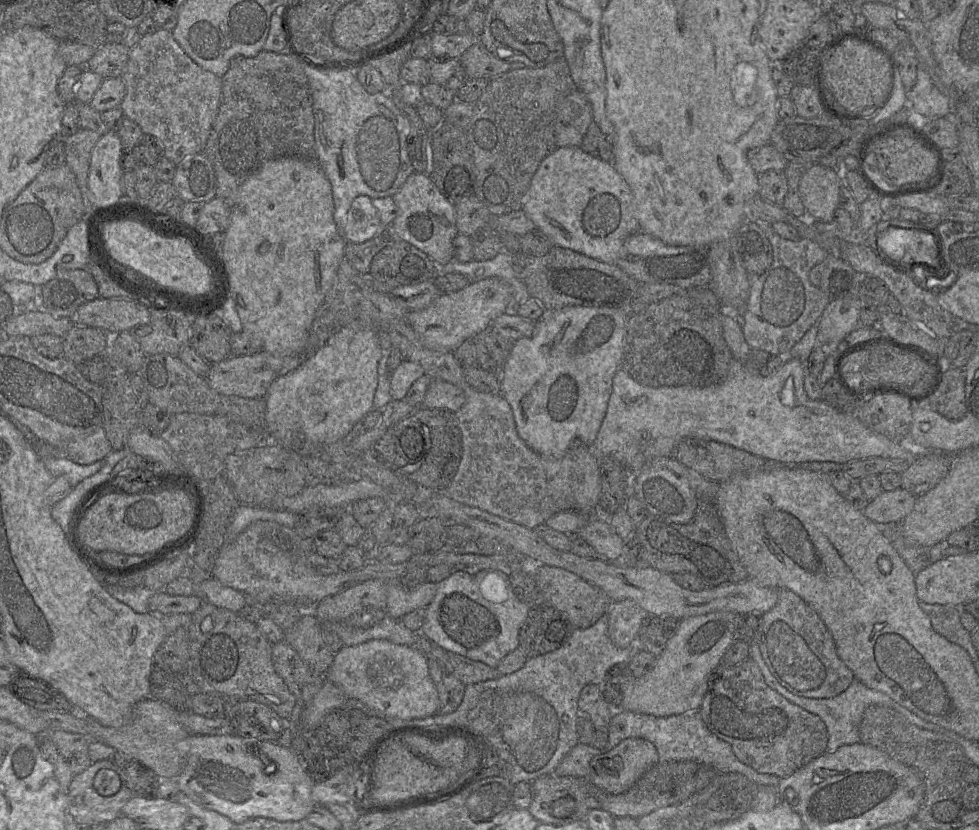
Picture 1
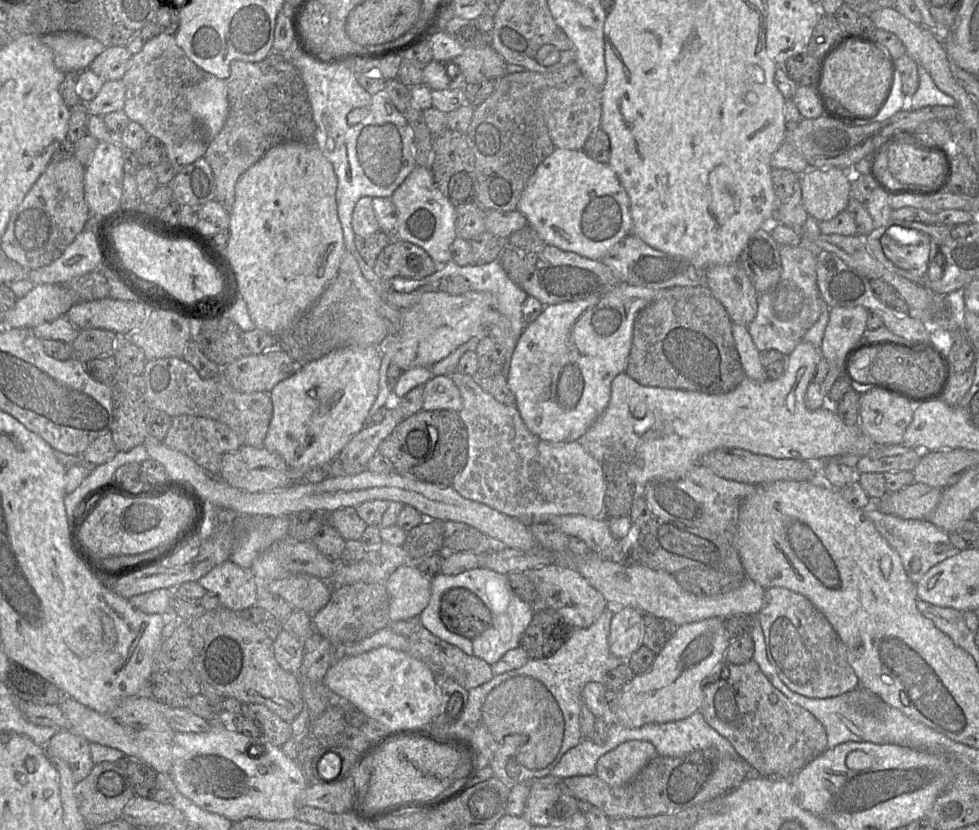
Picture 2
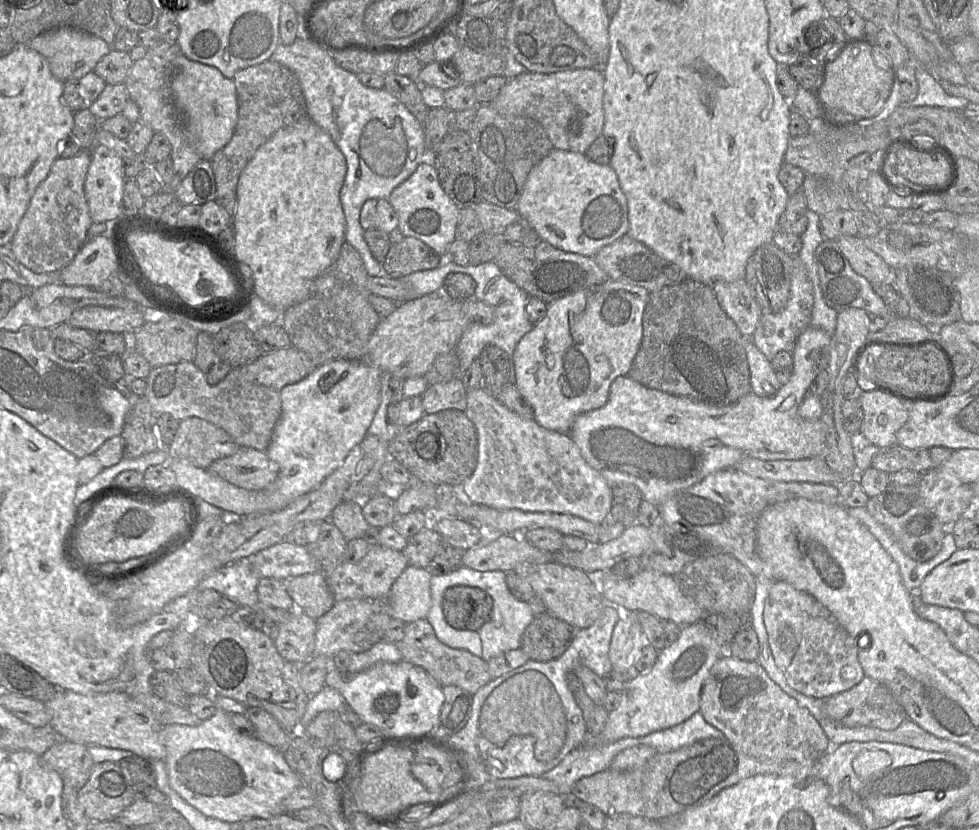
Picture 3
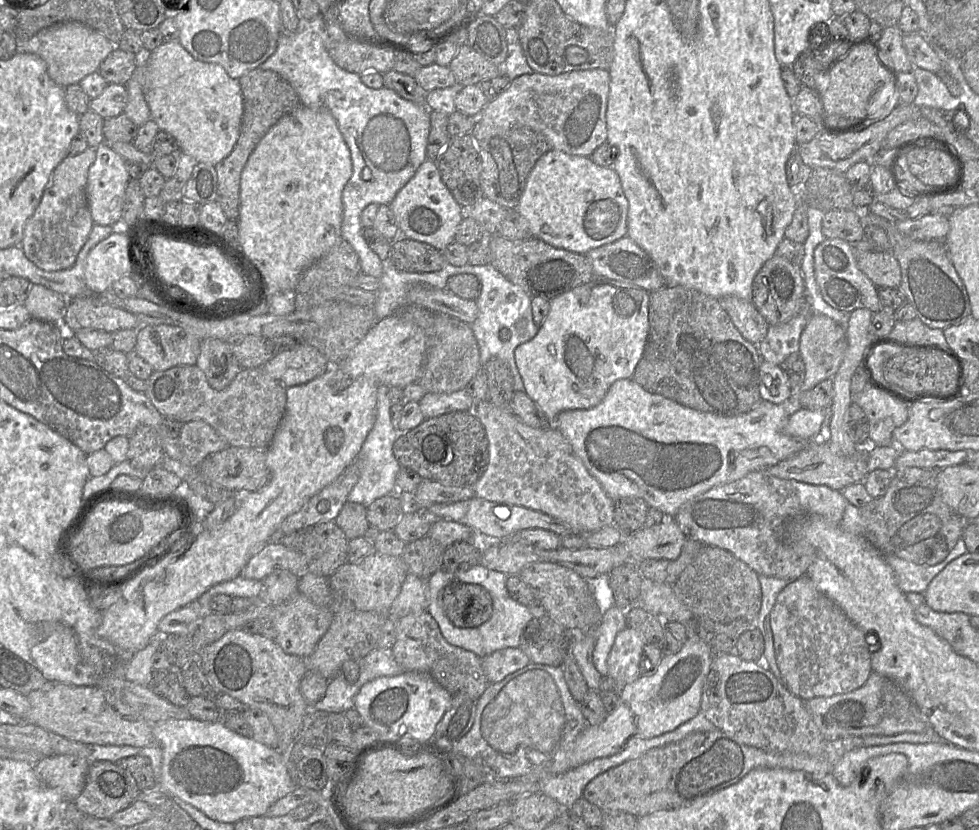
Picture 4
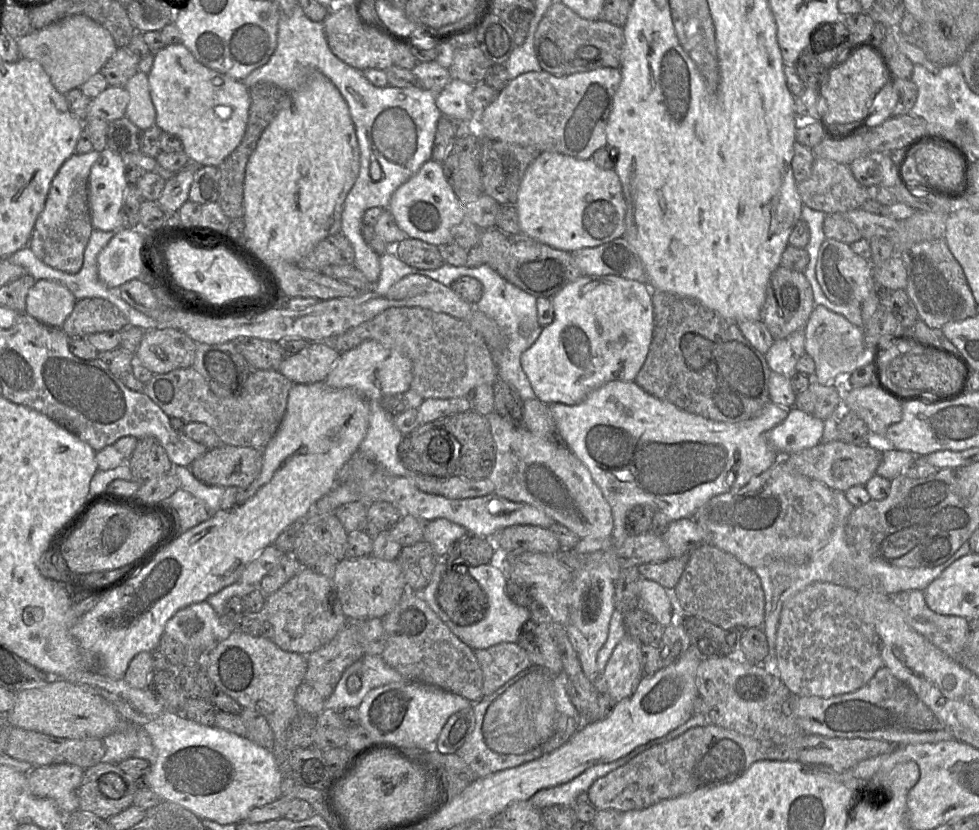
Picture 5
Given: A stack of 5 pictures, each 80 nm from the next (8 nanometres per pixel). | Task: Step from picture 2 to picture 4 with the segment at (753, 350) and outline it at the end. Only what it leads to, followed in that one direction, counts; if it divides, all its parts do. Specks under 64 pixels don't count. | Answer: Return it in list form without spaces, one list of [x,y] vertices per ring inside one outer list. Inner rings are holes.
[[[764,360],[759,375],[759,393],[763,400],[780,404],[789,398],[791,387],[788,374],[780,366]]]

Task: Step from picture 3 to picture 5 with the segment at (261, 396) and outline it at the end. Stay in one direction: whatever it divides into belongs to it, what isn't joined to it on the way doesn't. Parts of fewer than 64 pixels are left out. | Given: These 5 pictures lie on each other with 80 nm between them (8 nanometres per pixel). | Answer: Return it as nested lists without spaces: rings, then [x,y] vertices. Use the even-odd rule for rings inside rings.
[[[190,367],[153,375],[145,384],[144,393],[169,418],[208,425],[224,445],[263,450],[284,418],[289,391],[293,385],[278,370],[252,370],[240,393],[219,397],[212,392],[203,376]]]

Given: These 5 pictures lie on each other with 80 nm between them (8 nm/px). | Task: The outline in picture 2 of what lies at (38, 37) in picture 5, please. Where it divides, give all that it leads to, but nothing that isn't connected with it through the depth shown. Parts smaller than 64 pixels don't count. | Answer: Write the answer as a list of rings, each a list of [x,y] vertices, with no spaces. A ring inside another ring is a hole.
[[[73,32],[51,33],[41,36],[41,41],[53,52],[55,66],[64,73],[89,69],[93,60],[106,48],[95,38]]]

